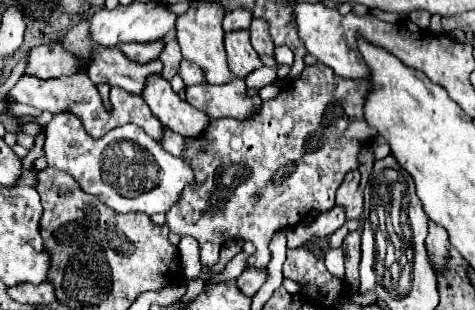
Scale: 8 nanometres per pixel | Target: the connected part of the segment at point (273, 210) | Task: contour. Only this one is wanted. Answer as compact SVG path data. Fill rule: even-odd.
M324 64L306 66L304 72L292 80L274 100L264 102L262 110L246 122L220 118L212 120L208 130L196 138L186 140L184 162L192 166L196 176L196 186L186 188L178 204L174 204L166 214L166 224L170 232L178 236L194 236L200 242L202 266L212 266L218 260L220 246L234 238L244 238L254 242L256 254L250 256L250 264L258 270L266 270L270 262L268 242L274 232L282 228L296 226L310 212L326 212L334 206L334 194L342 184L346 172L354 170L358 164L360 148L378 136L364 120L364 104L372 84L368 80L346 80L332 72ZM234 136L240 140L240 148L234 150Z

